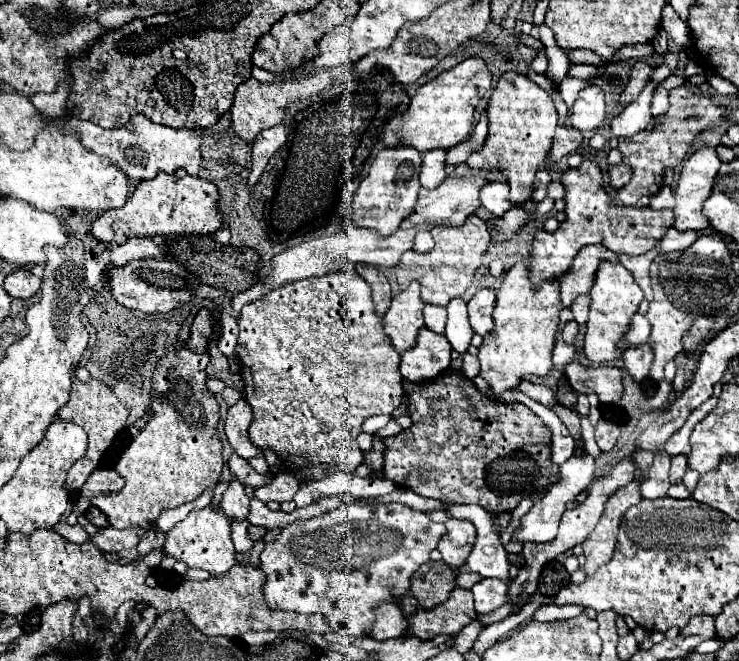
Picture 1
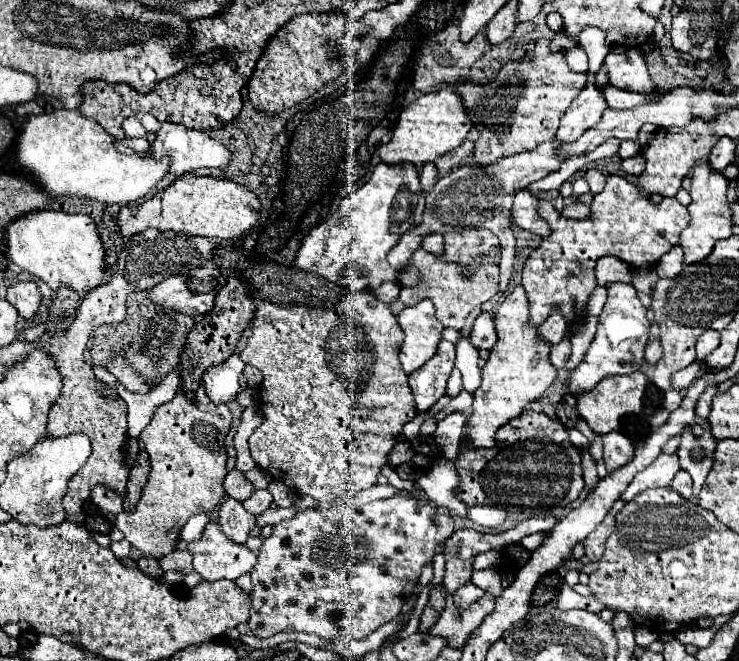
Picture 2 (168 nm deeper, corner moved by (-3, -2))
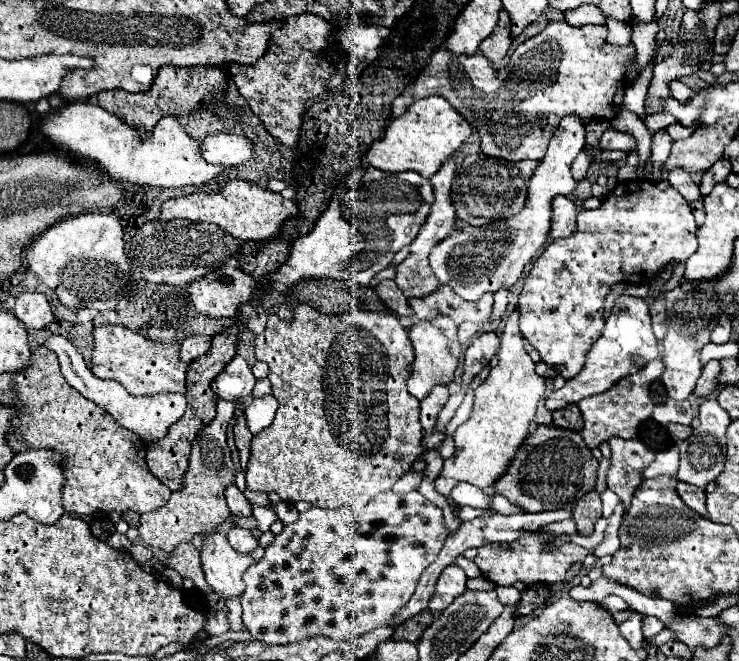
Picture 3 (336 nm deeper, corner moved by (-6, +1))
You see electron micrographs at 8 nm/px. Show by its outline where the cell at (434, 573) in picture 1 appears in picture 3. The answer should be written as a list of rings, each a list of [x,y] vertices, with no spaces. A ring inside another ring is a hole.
[[[421,612],[421,614],[415,614],[413,618],[409,618],[409,620],[405,620],[403,624],[399,624],[397,626],[397,630],[393,632],[393,640],[407,640],[407,642],[417,642],[419,638],[421,638],[421,634],[423,634],[423,630],[431,624],[431,620],[433,620],[435,616],[431,614],[431,612]]]

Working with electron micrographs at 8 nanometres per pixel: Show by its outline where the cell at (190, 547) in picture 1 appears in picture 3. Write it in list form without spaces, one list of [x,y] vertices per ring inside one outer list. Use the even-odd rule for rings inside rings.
[[[209,534],[203,538],[201,550],[201,564],[207,584],[223,598],[235,598],[243,594],[243,580],[241,576],[255,560],[251,556],[241,556],[233,550],[223,534]]]

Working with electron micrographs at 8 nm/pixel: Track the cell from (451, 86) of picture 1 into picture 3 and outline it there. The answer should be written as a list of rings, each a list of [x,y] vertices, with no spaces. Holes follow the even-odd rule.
[[[429,96],[413,102],[399,118],[391,120],[381,140],[375,140],[367,152],[367,160],[373,168],[383,172],[419,172],[423,178],[431,178],[443,162],[457,152],[457,148],[469,138],[471,124],[441,96]]]

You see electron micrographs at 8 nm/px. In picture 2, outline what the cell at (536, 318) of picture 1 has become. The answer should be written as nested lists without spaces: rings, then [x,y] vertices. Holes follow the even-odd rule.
[[[516,285],[504,303],[500,305],[496,317],[498,343],[490,349],[488,361],[482,367],[482,385],[474,393],[472,415],[466,421],[466,431],[462,435],[472,447],[494,447],[496,431],[510,419],[518,417],[526,405],[540,399],[548,385],[556,379],[556,367],[550,363],[552,345],[538,337],[538,327],[532,325],[528,317],[528,297],[522,285]]]

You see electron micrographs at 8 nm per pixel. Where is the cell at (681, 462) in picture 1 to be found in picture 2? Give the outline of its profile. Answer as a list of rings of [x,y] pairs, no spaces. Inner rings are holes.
[[[680,469],[678,473],[676,473],[676,477],[672,479],[672,485],[670,485],[674,491],[678,491],[682,497],[686,497],[686,499],[692,499],[692,479],[690,479],[690,475],[686,475],[686,471],[684,469]]]

